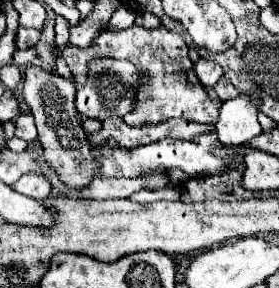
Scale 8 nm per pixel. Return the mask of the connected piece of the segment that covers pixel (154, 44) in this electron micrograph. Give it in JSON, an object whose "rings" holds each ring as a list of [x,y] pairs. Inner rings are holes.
{"rings":[[[131,25],[121,31],[109,31],[109,29],[99,31],[93,37],[91,45],[85,49],[75,47],[71,43],[67,43],[63,49],[63,59],[79,85],[87,81],[89,63],[93,59],[103,59],[103,57],[125,59],[133,63],[137,71],[145,71],[145,75],[149,75],[149,79],[145,79],[145,83],[137,87],[137,103],[133,111],[129,111],[129,115],[123,117],[127,125],[133,127],[157,125],[171,117],[181,117],[195,123],[217,123],[219,105],[207,95],[205,87],[199,83],[195,75],[195,65],[189,59],[189,47],[179,33],[173,33],[163,25],[157,29],[143,29],[139,25]]]}

